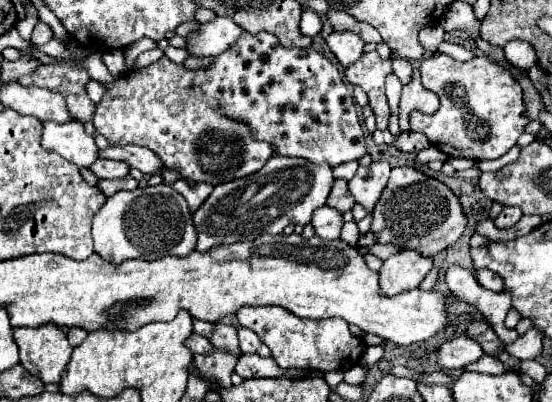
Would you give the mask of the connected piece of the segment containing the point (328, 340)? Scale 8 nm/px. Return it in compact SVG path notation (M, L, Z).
M244 307L238 311L238 321L242 327L252 329L264 345L270 347L272 357L282 369L304 369L304 371L344 371L360 361L364 351L362 339L354 337L344 319L332 317L324 321L302 319L290 315L284 307Z

